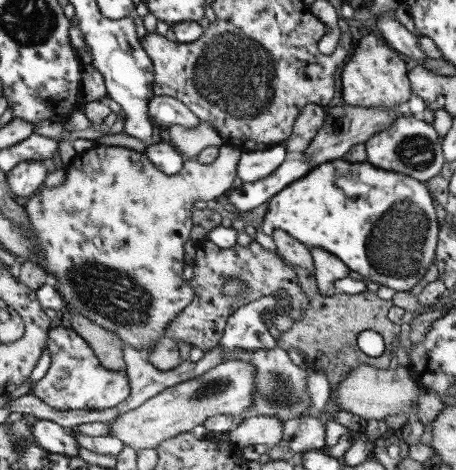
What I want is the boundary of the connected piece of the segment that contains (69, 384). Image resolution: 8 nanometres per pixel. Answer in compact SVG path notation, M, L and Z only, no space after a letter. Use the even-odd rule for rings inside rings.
M53 327L48 330L45 349L50 364L44 376L33 386L31 395L54 410L99 411L119 405L130 392L126 372L105 370L90 346L72 328Z

